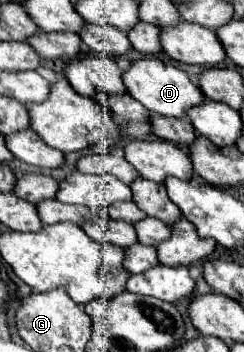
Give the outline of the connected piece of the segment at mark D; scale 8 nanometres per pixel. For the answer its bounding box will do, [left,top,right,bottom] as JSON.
[124,58,206,118]

